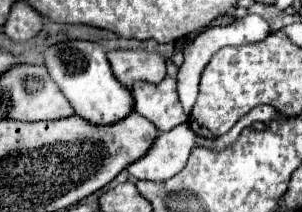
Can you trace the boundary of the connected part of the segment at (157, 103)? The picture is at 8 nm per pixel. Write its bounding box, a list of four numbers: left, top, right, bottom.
[132,76,186,132]

